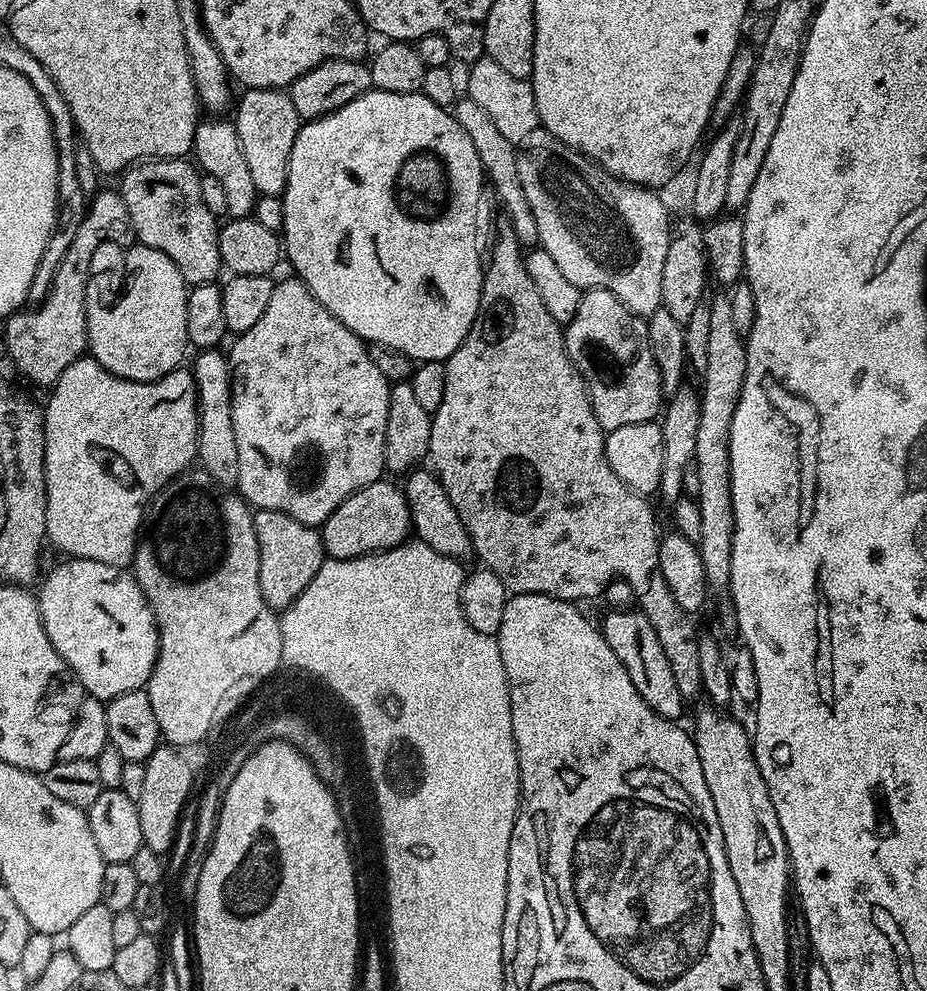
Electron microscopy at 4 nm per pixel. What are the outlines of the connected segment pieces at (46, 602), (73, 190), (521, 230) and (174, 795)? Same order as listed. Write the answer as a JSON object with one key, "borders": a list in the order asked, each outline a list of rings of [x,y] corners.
{"borders":[[[[68,558],[63,561],[48,577],[44,580],[44,585],[38,591],[38,603],[40,605],[40,617],[42,618],[42,626],[46,630],[46,638],[50,638],[50,642],[54,646],[54,650],[58,650],[58,654],[65,662],[68,663],[68,669],[72,671],[81,688],[87,695],[92,696],[95,700],[103,700],[105,702],[115,698],[118,694],[126,694],[127,692],[141,691],[147,685],[152,671],[156,665],[156,655],[160,652],[160,631],[156,628],[156,619],[152,613],[152,607],[148,604],[148,600],[144,596],[144,591],[140,588],[140,583],[136,581],[135,575],[131,571],[115,568],[106,562],[94,562],[93,560],[77,560]]],[[[44,73],[44,80],[34,85],[43,104],[47,106],[47,116],[51,118],[51,128],[54,130],[54,142],[58,154],[58,194],[56,195],[56,229],[52,232],[50,242],[42,254],[42,262],[38,262],[38,270],[34,270],[34,282],[32,283],[31,295],[37,298],[47,296],[52,285],[56,283],[56,275],[60,263],[66,258],[70,250],[70,242],[74,242],[74,234],[78,234],[78,226],[82,226],[84,215],[88,212],[89,197],[84,195],[82,185],[78,183],[77,158],[78,133],[70,114],[69,104],[66,102],[57,84]]],[[[471,98],[457,99],[454,115],[458,126],[462,126],[462,130],[466,130],[466,134],[474,142],[474,150],[478,150],[487,183],[496,187],[496,196],[504,203],[503,215],[511,222],[514,234],[520,239],[521,245],[535,245],[538,241],[538,226],[534,222],[534,214],[530,214],[530,202],[526,202],[526,190],[522,190],[522,182],[518,178],[517,145],[502,138],[502,133],[494,127],[494,121],[488,117],[486,110],[482,110],[482,106],[478,106],[478,102]]],[[[158,746],[144,764],[142,794],[136,801],[138,818],[142,818],[144,846],[159,854],[168,854],[175,842],[183,804],[193,795],[191,771],[186,766],[180,750],[172,746]]]]}

